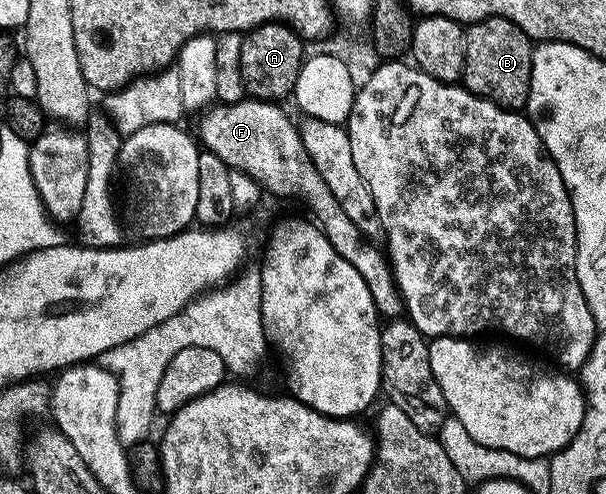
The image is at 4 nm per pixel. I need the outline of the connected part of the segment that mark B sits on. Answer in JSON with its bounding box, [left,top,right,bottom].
[461,20,535,113]

